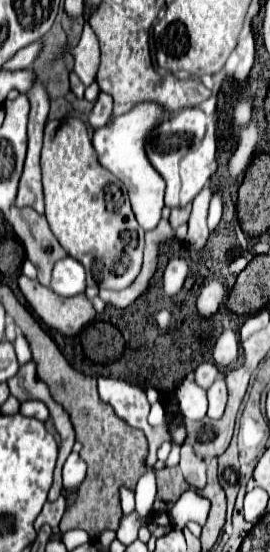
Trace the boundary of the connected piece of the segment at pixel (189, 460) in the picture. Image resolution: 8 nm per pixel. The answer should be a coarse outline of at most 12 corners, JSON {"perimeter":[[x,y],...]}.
{"perimeter":[[188,444],[180,450],[180,470],[192,488],[206,484],[206,466]]}

